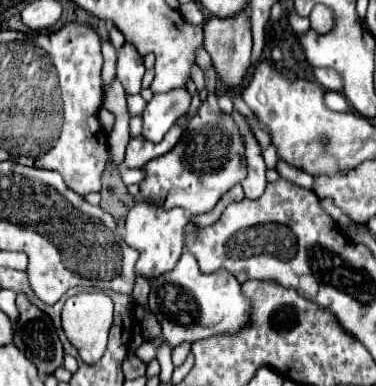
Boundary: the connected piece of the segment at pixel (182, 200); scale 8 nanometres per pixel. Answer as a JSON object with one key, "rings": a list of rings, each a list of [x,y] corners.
{"rings":[[[213,67],[205,71],[207,99],[199,107],[197,115],[185,125],[185,133],[181,141],[163,157],[157,157],[145,165],[145,179],[141,181],[141,199],[155,203],[157,207],[173,209],[181,207],[189,215],[199,215],[203,211],[211,211],[215,203],[221,199],[225,191],[233,185],[241,183],[247,175],[245,159],[243,159],[243,141],[231,119],[231,115],[223,113],[217,107],[217,73]]]}

